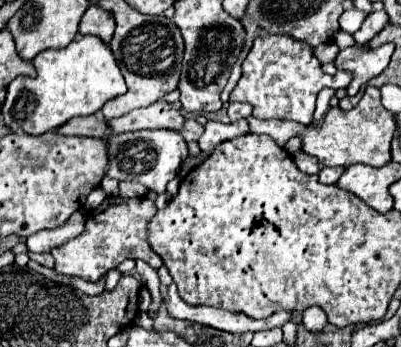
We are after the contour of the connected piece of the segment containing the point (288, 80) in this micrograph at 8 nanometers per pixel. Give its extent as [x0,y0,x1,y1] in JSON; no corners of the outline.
[230,35,350,125]

